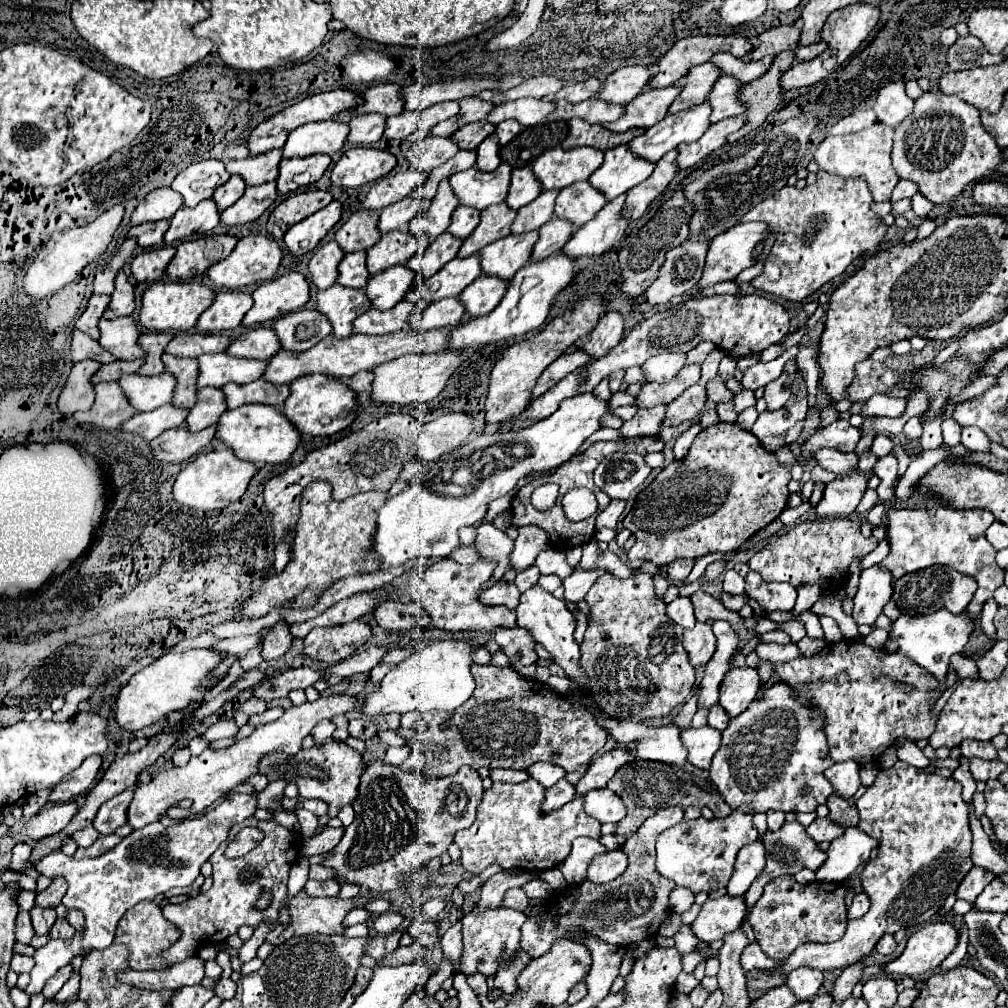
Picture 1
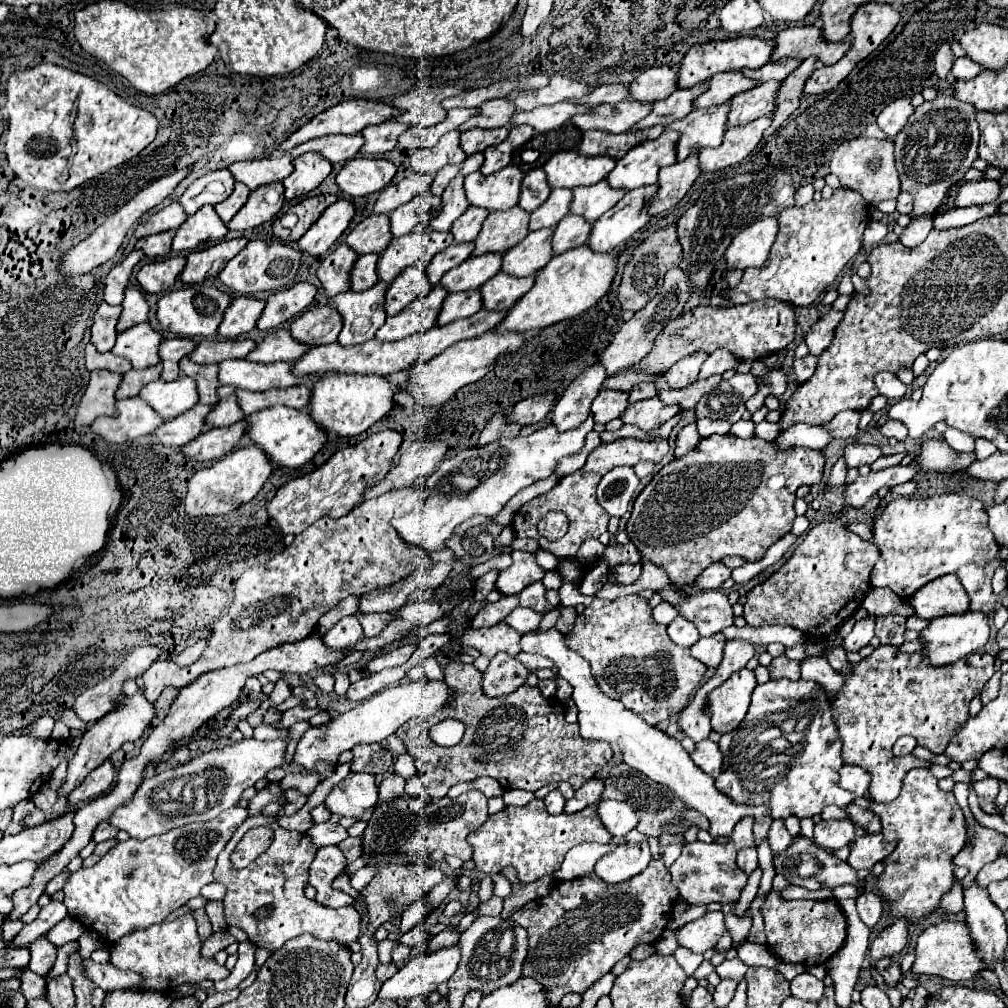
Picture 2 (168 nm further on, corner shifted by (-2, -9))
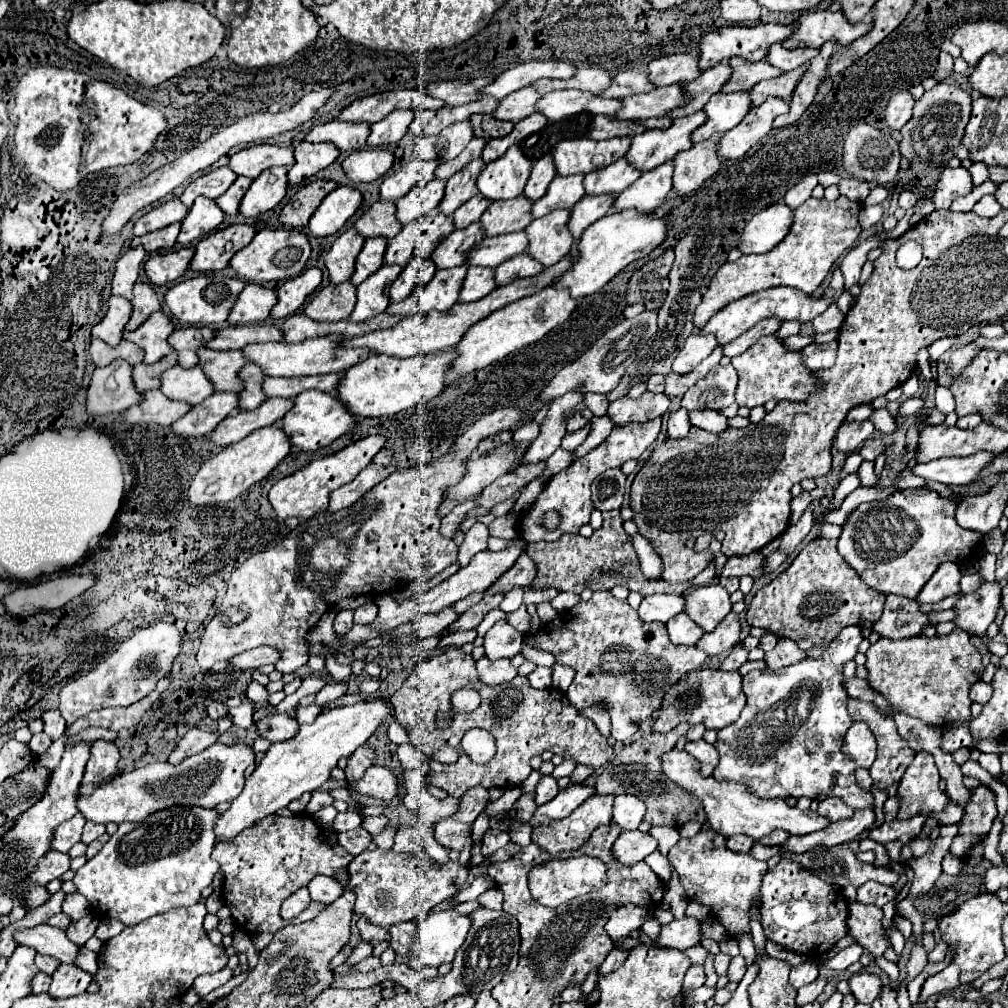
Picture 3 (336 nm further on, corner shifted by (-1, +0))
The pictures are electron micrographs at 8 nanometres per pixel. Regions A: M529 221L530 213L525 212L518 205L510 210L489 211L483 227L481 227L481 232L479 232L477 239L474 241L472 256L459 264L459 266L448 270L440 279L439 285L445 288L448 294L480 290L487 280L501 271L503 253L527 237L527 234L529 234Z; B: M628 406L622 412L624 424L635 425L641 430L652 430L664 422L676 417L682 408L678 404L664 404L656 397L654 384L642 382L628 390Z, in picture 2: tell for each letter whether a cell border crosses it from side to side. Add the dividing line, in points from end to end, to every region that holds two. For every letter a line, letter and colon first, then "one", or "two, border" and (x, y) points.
A: two, border (502, 253), (488, 251), (480, 255), (472, 255)
B: two, border (655, 397), (639, 399), (628, 405)

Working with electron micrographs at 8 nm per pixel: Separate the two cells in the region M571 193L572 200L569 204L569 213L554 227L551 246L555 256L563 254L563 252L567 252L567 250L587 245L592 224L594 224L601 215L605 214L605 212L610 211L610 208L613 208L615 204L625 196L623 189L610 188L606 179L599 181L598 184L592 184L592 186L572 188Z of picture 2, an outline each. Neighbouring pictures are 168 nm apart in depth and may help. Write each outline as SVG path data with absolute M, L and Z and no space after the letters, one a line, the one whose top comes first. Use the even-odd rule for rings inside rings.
M606 179L592 186L572 188L571 193L569 213L584 218L591 225L625 196L623 189L610 188Z
M570 214L564 216L554 227L551 246L553 254L563 254L567 250L579 248L579 246L587 245L589 234L591 234L592 225L584 220L584 218Z

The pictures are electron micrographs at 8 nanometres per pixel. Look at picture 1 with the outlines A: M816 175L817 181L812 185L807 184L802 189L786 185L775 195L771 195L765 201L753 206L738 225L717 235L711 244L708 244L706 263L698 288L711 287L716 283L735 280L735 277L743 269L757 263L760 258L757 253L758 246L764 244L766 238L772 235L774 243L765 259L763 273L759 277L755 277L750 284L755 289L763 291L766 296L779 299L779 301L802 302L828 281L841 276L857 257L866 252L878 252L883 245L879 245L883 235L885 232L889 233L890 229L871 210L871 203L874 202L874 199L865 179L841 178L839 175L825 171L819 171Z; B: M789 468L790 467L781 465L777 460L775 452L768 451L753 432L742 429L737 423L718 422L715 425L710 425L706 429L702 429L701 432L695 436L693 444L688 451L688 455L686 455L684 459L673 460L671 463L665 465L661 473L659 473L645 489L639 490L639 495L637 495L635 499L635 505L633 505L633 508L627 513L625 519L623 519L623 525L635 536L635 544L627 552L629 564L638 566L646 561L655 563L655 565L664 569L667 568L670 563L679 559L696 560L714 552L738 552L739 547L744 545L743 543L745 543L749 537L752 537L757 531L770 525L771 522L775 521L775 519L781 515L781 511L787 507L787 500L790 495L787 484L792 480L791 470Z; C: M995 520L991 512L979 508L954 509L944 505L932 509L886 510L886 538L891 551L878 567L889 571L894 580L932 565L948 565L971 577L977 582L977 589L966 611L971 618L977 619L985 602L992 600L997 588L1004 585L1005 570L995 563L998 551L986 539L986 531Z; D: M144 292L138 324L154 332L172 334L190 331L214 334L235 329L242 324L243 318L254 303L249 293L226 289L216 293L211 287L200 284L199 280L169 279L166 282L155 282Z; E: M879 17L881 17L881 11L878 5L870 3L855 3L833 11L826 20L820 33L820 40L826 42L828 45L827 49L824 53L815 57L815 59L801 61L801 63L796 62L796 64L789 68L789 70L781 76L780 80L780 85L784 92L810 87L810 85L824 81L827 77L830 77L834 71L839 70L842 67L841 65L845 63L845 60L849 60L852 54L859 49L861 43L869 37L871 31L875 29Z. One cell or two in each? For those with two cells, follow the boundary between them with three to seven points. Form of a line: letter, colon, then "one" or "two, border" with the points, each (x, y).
A: two, border (742, 222), (763, 221), (773, 234)
B: one
C: one
D: two, border (216, 293), (212, 302), (198, 318), (195, 330)
E: one

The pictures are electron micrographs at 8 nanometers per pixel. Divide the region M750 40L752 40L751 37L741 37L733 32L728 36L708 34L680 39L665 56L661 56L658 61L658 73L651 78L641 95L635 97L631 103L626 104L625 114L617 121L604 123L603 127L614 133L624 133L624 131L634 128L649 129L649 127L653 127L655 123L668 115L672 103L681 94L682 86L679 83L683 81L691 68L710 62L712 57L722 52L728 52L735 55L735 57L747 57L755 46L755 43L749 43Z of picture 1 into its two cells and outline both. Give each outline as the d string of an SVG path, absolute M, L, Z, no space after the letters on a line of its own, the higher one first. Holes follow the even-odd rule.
M733 32L728 36L708 34L680 39L665 56L661 56L661 59L658 61L659 71L655 77L653 76L651 78L648 87L663 88L670 87L673 84L679 85L691 68L710 62L710 59L717 53L728 52L729 54L735 55L735 57L747 57L755 46L755 43L749 43L750 40L752 40L751 37L741 37L735 35Z
M681 84L663 88L646 86L641 95L626 104L625 114L620 119L604 123L603 127L614 133L624 133L634 128L649 129L668 115L669 108L681 90Z

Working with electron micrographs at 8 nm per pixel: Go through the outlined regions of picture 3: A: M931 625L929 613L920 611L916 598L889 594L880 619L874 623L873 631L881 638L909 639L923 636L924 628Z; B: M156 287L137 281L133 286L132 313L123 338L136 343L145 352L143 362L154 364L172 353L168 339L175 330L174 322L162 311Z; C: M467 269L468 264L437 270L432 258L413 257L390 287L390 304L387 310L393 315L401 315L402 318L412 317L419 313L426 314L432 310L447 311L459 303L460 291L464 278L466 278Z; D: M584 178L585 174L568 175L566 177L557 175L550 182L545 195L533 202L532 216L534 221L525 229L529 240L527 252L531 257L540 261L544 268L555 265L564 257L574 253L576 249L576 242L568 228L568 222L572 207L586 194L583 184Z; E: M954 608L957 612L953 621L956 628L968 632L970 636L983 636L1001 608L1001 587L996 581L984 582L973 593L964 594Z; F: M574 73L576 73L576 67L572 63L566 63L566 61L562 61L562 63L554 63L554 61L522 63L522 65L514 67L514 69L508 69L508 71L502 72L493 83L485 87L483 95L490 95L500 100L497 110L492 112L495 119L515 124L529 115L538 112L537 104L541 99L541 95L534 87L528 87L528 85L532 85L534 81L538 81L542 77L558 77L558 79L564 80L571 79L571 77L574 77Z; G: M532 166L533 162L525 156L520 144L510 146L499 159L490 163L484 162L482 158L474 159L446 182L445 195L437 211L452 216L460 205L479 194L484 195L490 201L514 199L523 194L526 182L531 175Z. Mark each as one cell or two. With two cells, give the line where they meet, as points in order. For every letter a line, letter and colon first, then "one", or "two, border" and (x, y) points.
A: one
B: two, border (161, 310), (155, 311), (136, 329), (125, 331)
C: two, border (437, 270), (431, 279), (423, 285), (418, 285), (403, 299), (390, 303)
D: two, border (571, 209), (554, 208), (545, 215), (534, 218)
E: one
F: two, border (527, 87), (524, 86), (514, 90), (500, 100)
G: two, border (487, 163), (476, 178), (476, 185), (480, 193)

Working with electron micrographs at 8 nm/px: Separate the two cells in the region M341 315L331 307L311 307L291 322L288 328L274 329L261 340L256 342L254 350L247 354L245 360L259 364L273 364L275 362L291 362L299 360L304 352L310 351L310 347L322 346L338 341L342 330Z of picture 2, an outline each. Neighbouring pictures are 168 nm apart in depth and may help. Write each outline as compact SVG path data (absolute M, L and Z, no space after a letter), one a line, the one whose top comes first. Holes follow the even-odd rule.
M311 307L288 326L291 337L306 347L316 347L338 341L342 330L341 315L331 307Z
M288 328L274 329L263 340L256 342L254 350L247 354L245 360L259 364L294 363L307 351L310 351L310 347L294 340Z

